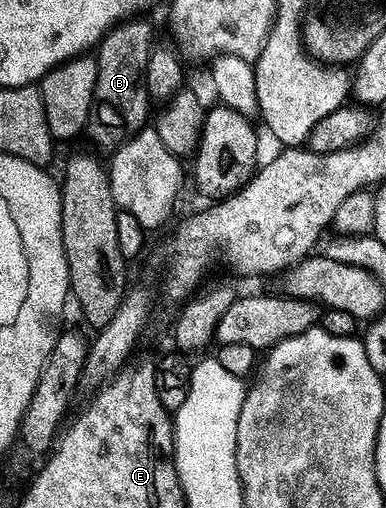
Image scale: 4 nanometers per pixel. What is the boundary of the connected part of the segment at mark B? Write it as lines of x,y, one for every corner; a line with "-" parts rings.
143,18
120,21
103,36
95,52
98,70
85,132
97,147
108,152
115,151
148,123
151,99
147,92
146,74
148,54
155,38
152,26
139,19

